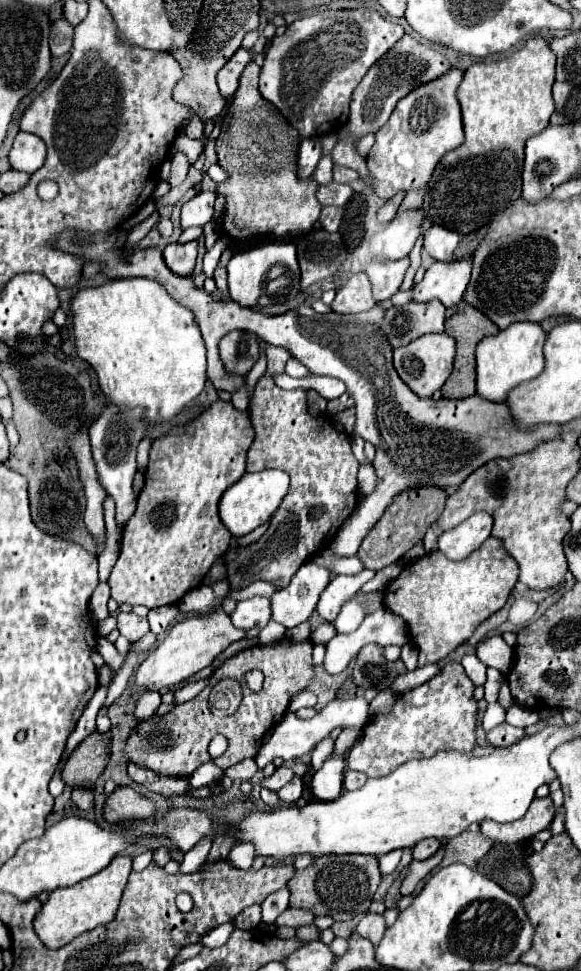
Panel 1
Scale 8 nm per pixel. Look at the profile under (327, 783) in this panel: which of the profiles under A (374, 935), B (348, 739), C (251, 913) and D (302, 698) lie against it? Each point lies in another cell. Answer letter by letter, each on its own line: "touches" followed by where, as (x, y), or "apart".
A: apart
B: touches (338, 754)
C: apart
D: apart

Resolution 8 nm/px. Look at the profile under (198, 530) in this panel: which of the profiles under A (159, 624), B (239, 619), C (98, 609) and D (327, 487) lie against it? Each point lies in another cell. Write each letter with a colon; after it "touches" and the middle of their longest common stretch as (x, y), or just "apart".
A: touches (163, 605)
B: apart
C: touches (109, 589)
D: touches (252, 440)

